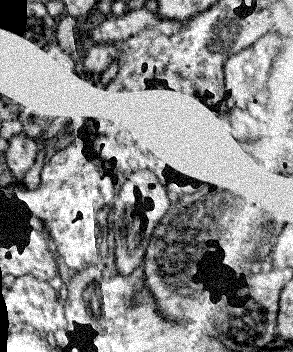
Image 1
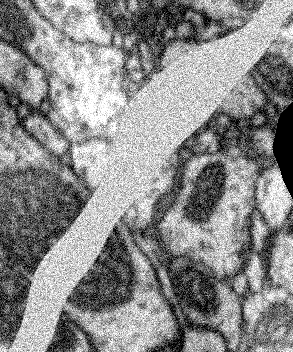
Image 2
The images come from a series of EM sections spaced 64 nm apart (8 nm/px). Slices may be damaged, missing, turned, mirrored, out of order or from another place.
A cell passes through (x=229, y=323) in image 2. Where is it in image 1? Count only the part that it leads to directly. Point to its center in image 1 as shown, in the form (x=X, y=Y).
(x=90, y=304)

